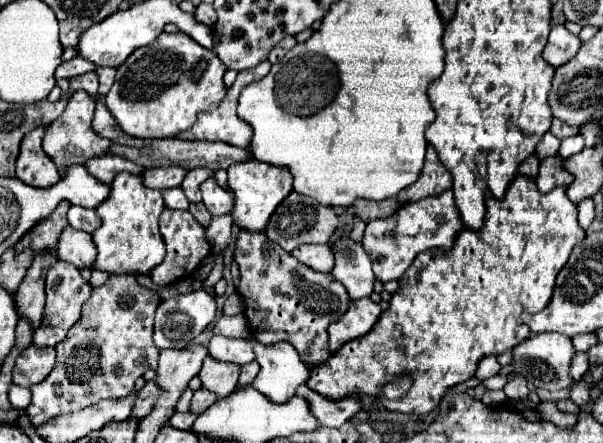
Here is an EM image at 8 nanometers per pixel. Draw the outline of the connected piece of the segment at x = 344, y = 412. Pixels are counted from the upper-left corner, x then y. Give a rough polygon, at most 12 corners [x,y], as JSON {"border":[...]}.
{"border":[[305,383],[297,395],[325,427],[341,427],[361,409],[353,397],[323,399]]}

